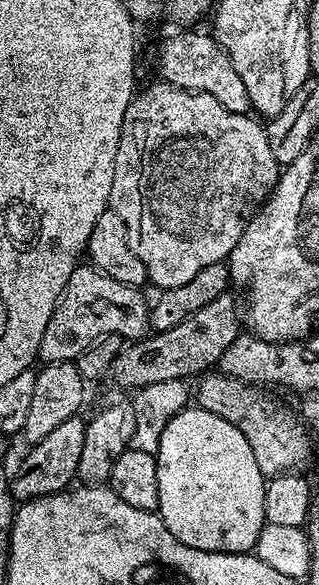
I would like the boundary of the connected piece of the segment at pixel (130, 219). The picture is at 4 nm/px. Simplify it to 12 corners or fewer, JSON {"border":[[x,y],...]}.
{"border":[[162,81],[109,207],[150,286],[224,262],[279,180],[264,124]]}

